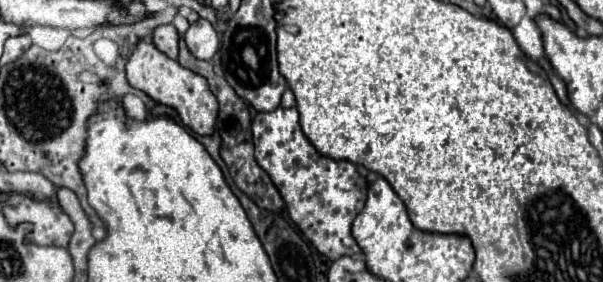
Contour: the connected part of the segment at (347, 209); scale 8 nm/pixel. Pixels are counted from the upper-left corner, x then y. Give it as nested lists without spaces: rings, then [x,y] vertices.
[[[276,108],[272,112],[258,112],[252,122],[256,162],[268,172],[278,192],[282,194],[288,214],[294,224],[306,234],[316,250],[330,260],[340,256],[354,256],[360,246],[352,238],[352,220],[366,202],[366,178],[348,160],[332,160],[318,154],[300,128],[296,108]]]

